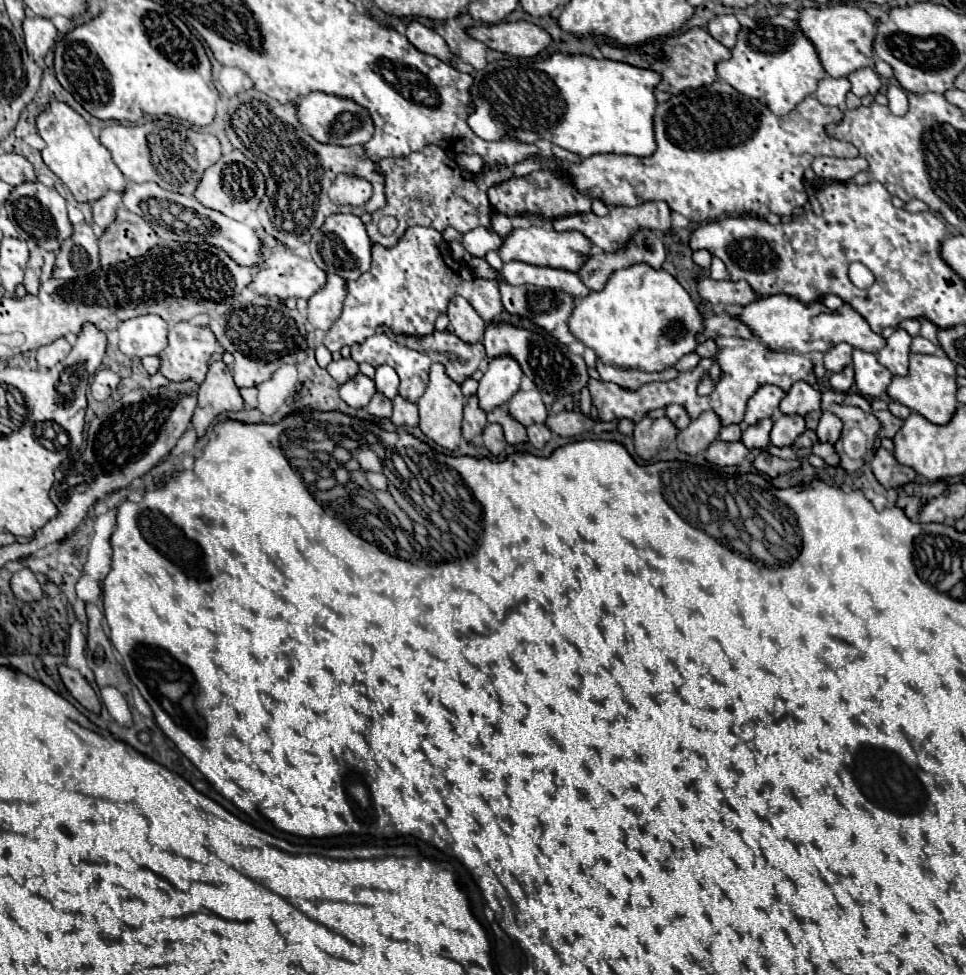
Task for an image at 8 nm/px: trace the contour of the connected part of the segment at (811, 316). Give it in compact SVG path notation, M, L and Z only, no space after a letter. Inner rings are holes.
M777 294L777 296L769 296L765 300L755 300L755 302L747 304L741 310L741 314L737 314L733 318L743 322L751 330L751 336L757 342L765 344L773 352L785 352L785 350L793 350L793 352L801 352L801 354L815 352L815 350L827 352L829 348L833 348L841 342L847 342L853 348L861 348L865 352L879 352L885 346L885 338L875 334L869 328L869 324L865 322L865 318L847 304L843 304L843 308L839 312L831 312L821 302L805 306L791 296Z

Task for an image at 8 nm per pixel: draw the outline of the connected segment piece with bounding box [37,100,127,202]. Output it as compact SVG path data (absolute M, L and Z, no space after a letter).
M53 100L47 110L37 118L39 136L47 142L47 148L41 152L49 170L53 170L61 182L71 190L73 198L79 202L95 202L107 190L125 192L127 180L121 170L113 164L111 152L93 136L89 124L67 104Z

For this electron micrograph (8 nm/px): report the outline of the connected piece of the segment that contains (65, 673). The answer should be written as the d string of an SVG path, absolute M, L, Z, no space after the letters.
M59 666L59 674L61 674L61 680L65 684L65 688L69 690L69 694L83 706L87 708L89 712L93 714L99 714L101 712L101 702L95 694L95 690L89 686L89 682L79 674L79 670L73 670L69 666Z

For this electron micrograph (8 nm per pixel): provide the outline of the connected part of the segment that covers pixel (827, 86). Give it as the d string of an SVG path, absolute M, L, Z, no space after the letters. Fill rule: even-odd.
M825 76L819 82L819 88L815 92L815 98L821 100L821 104L825 106L843 106L845 104L845 96L849 92L849 80L847 78L831 78Z

